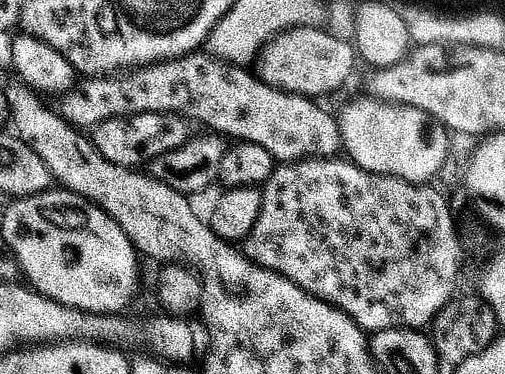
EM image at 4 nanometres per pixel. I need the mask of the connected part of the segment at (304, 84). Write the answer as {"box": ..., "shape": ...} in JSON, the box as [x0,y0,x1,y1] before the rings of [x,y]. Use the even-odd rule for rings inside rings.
{"box":[256,28,355,99],"shape":[[[324,28],[320,29],[291,29],[280,37],[273,38],[259,54],[256,62],[256,72],[266,85],[283,89],[299,97],[310,99],[321,99],[324,93],[333,92],[347,77],[353,73],[353,61],[355,62],[355,49],[348,40],[340,41],[337,37],[325,33]]]}

